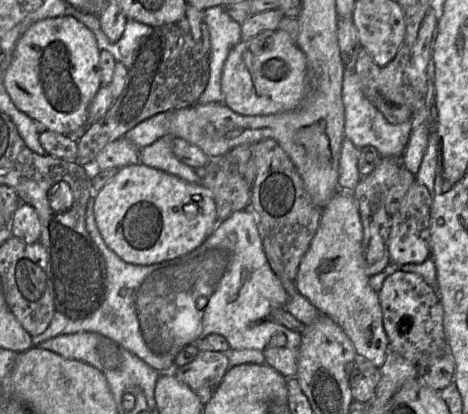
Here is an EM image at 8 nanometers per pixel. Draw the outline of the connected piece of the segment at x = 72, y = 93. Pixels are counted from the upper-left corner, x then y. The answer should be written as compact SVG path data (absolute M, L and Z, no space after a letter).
M71 15L46 18L32 24L18 39L12 60L5 70L4 86L13 104L41 128L78 136L87 126L89 106L102 86L100 49L93 32Z

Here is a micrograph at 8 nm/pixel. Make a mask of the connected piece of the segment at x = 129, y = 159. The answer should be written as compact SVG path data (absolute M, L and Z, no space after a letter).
M120 138L107 144L96 156L92 168L104 170L140 162L140 149L126 138Z

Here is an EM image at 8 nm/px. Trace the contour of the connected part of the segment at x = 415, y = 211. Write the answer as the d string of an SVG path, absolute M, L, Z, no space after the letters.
M415 179L408 189L400 209L391 216L388 236L390 264L403 265L422 263L430 257L430 212L432 195L422 183Z

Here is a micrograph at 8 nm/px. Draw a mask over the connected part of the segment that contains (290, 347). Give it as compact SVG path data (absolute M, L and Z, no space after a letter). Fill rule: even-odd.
M95 196L87 204L86 229L106 263L107 292L104 301L91 316L80 320L72 320L56 311L48 328L42 334L32 337L33 346L59 335L95 332L110 338L157 372L171 372L175 368L177 354L185 346L196 344L210 334L219 334L227 340L231 350L263 351L266 364L285 378L296 376L301 334L270 320L274 309L285 308L289 296L267 260L257 218L250 209L236 211L219 221L206 240L187 254L152 265L136 265L123 261L106 245L95 220L94 205ZM277 334L286 336L286 344L266 347L271 337Z

